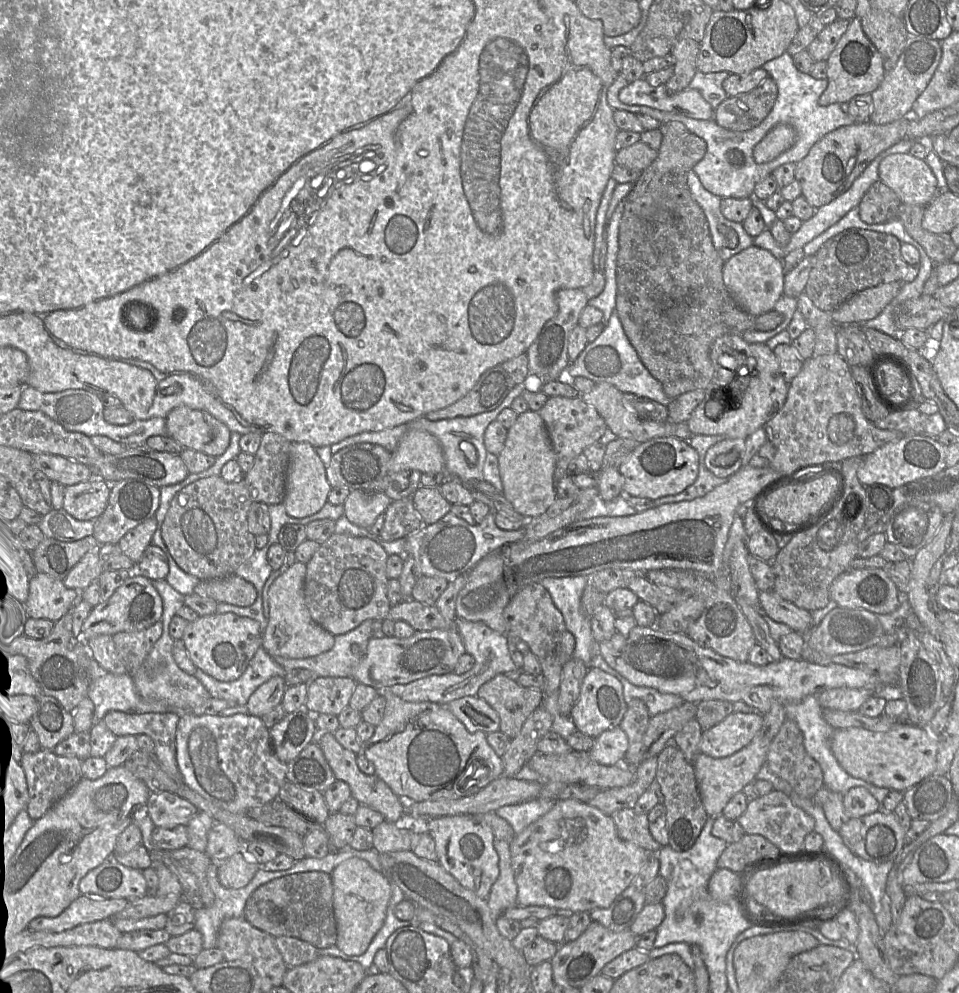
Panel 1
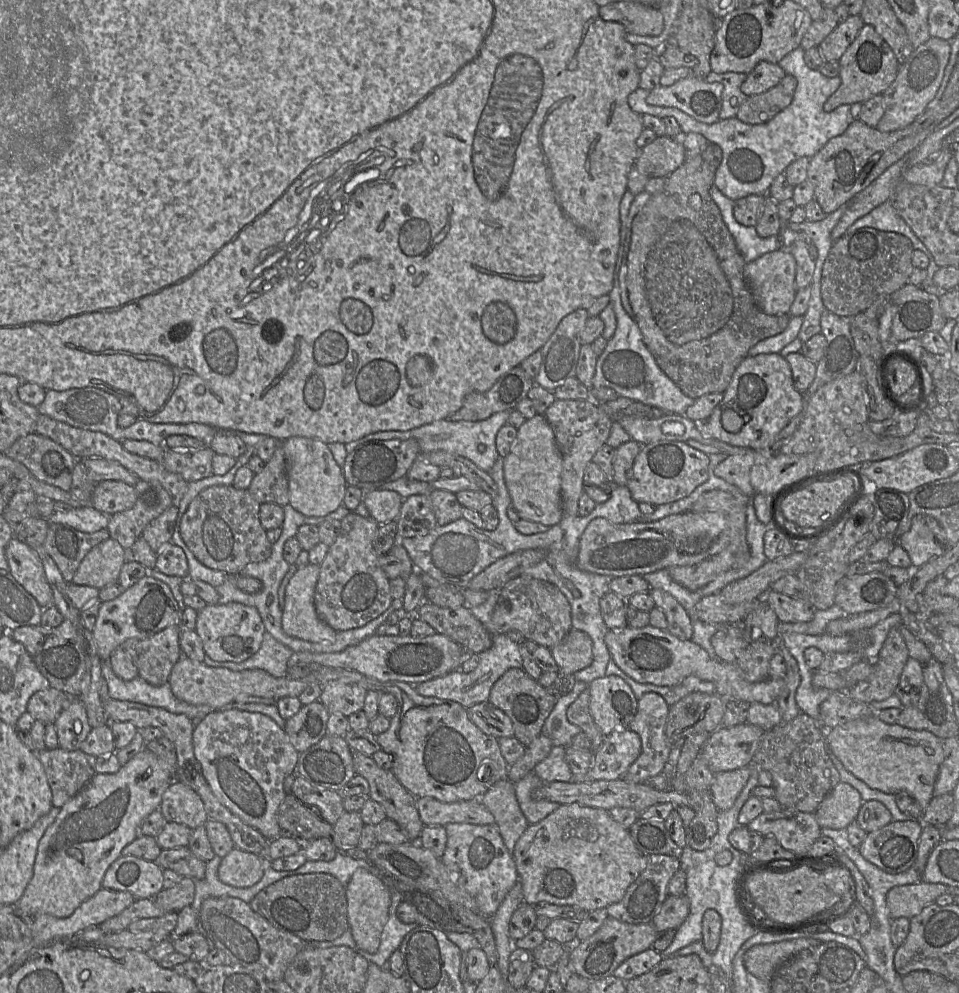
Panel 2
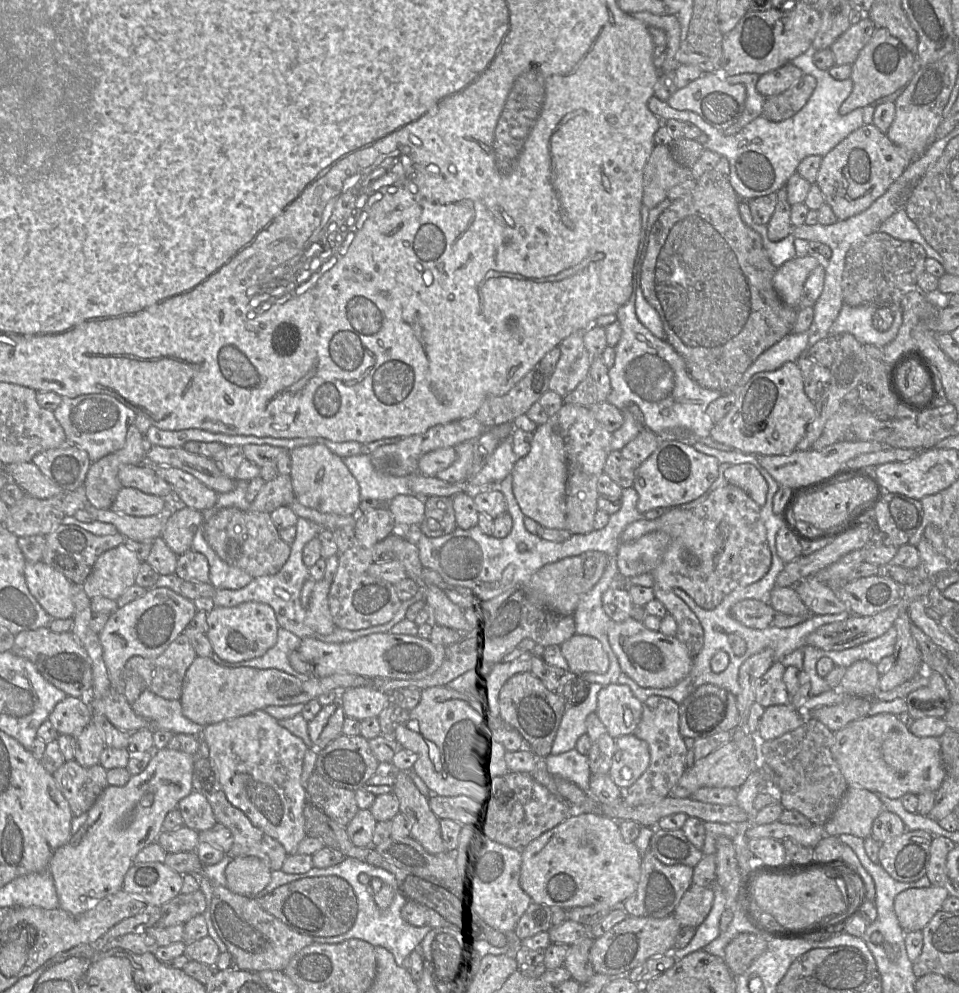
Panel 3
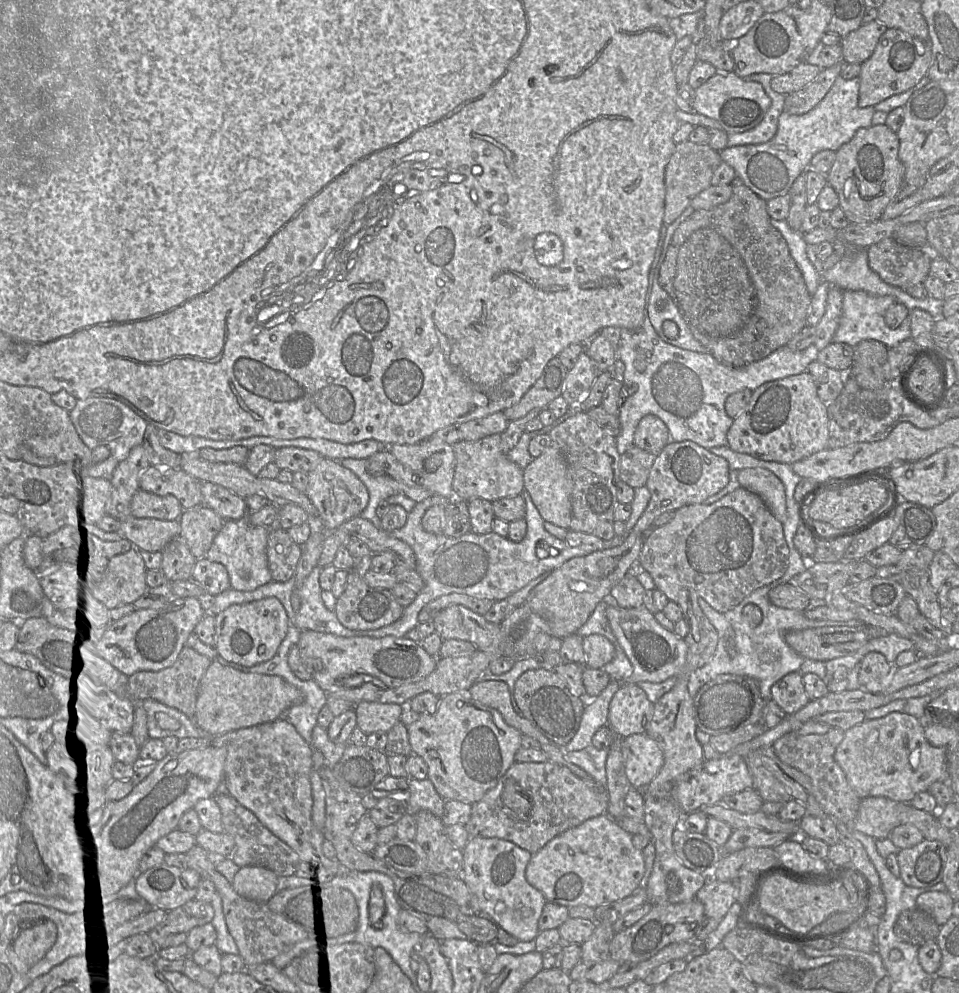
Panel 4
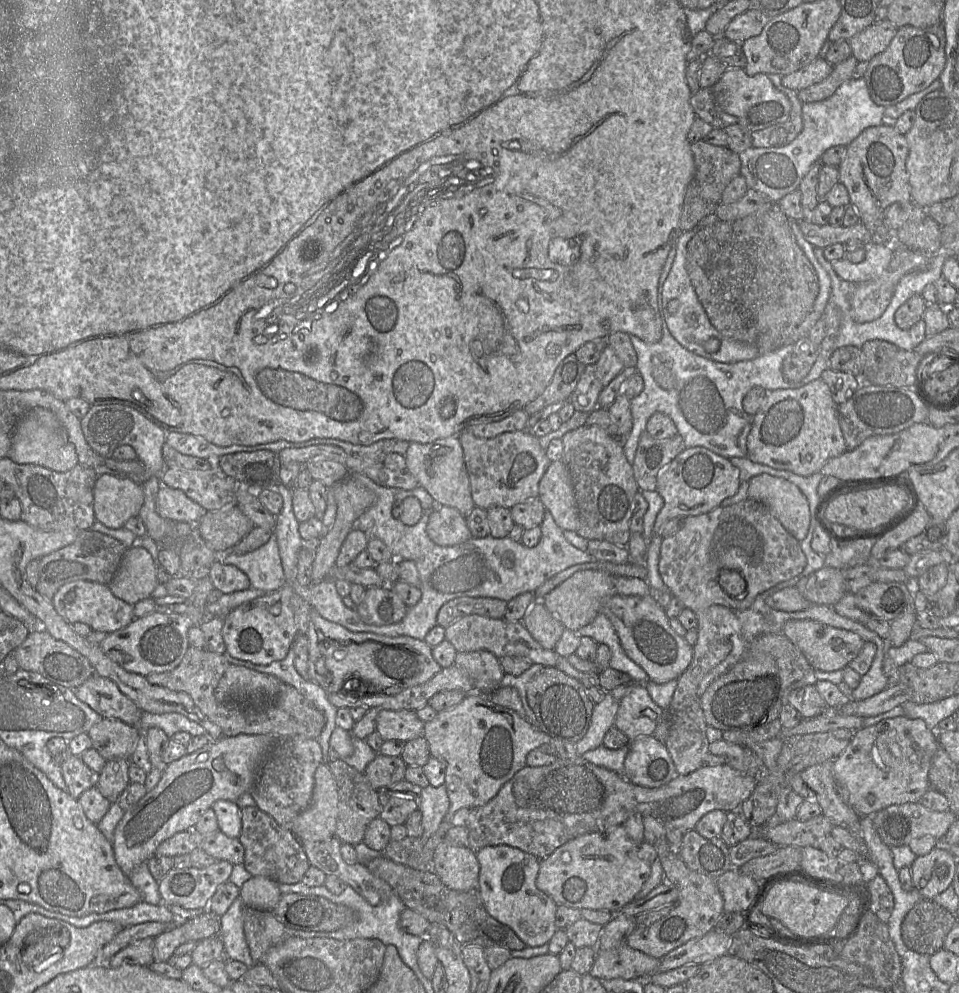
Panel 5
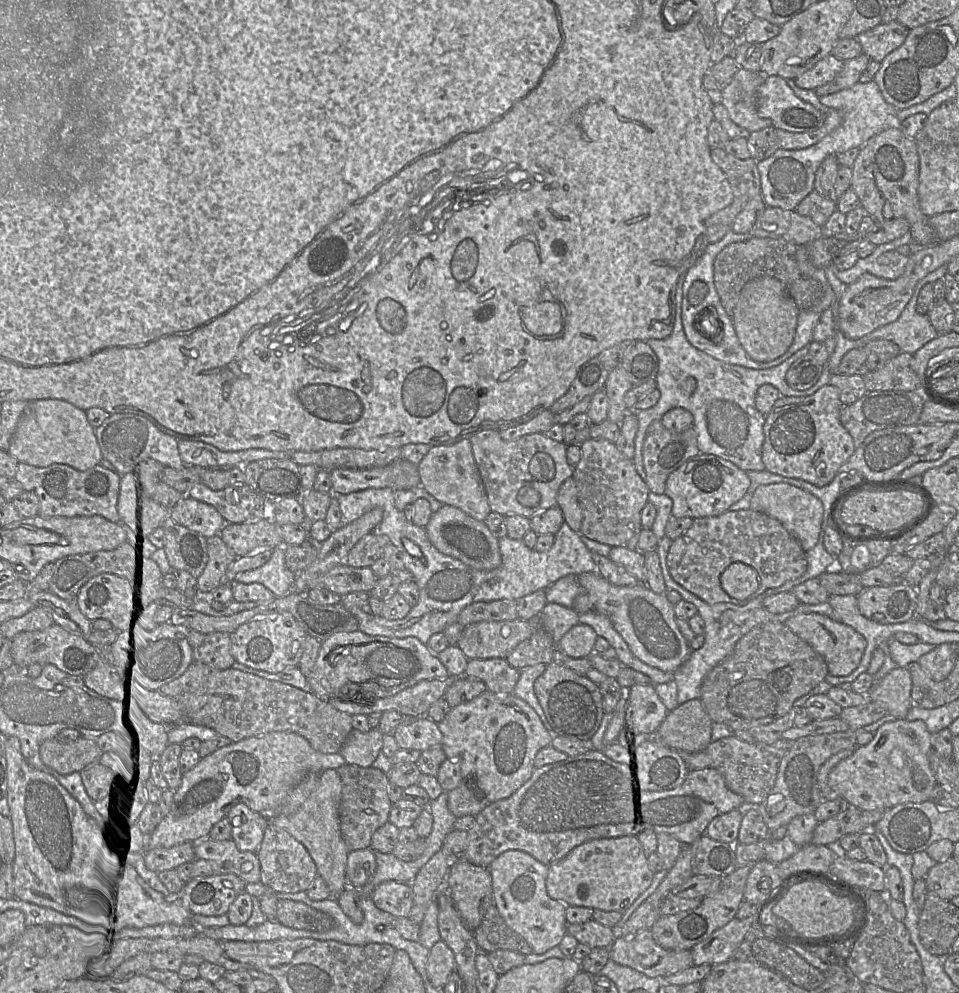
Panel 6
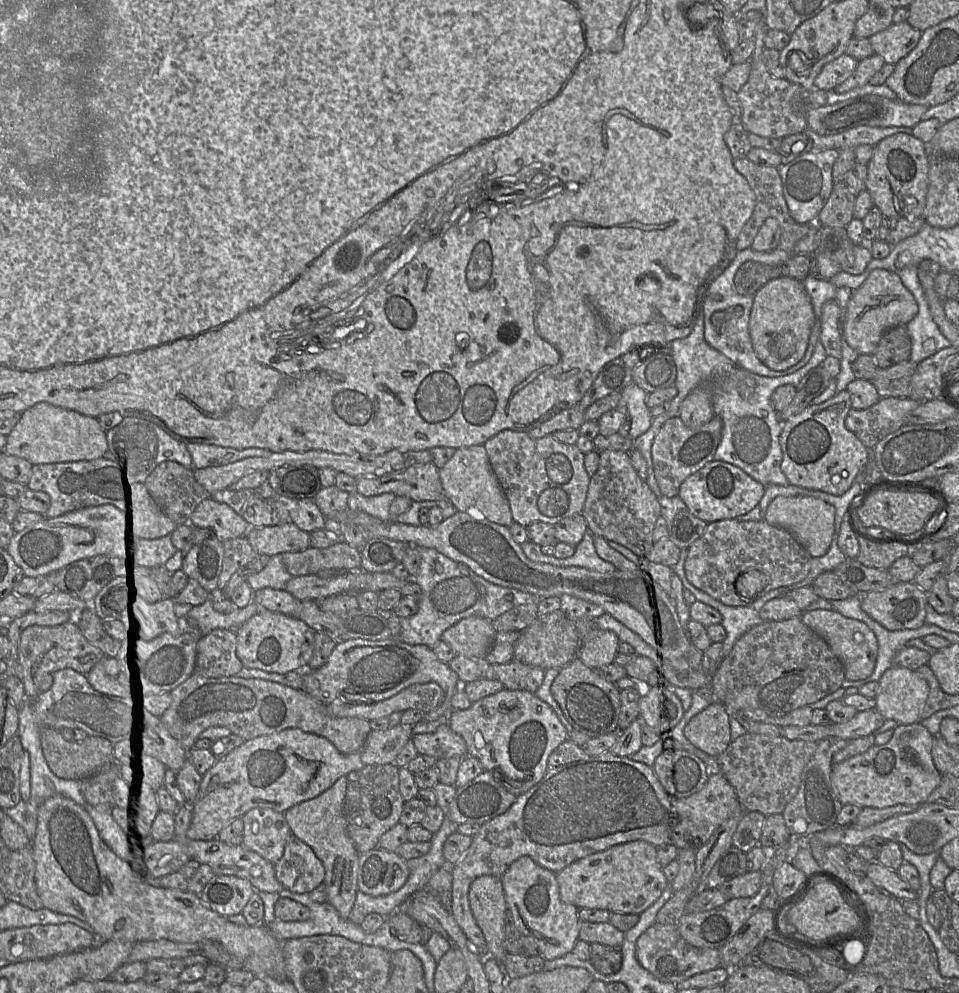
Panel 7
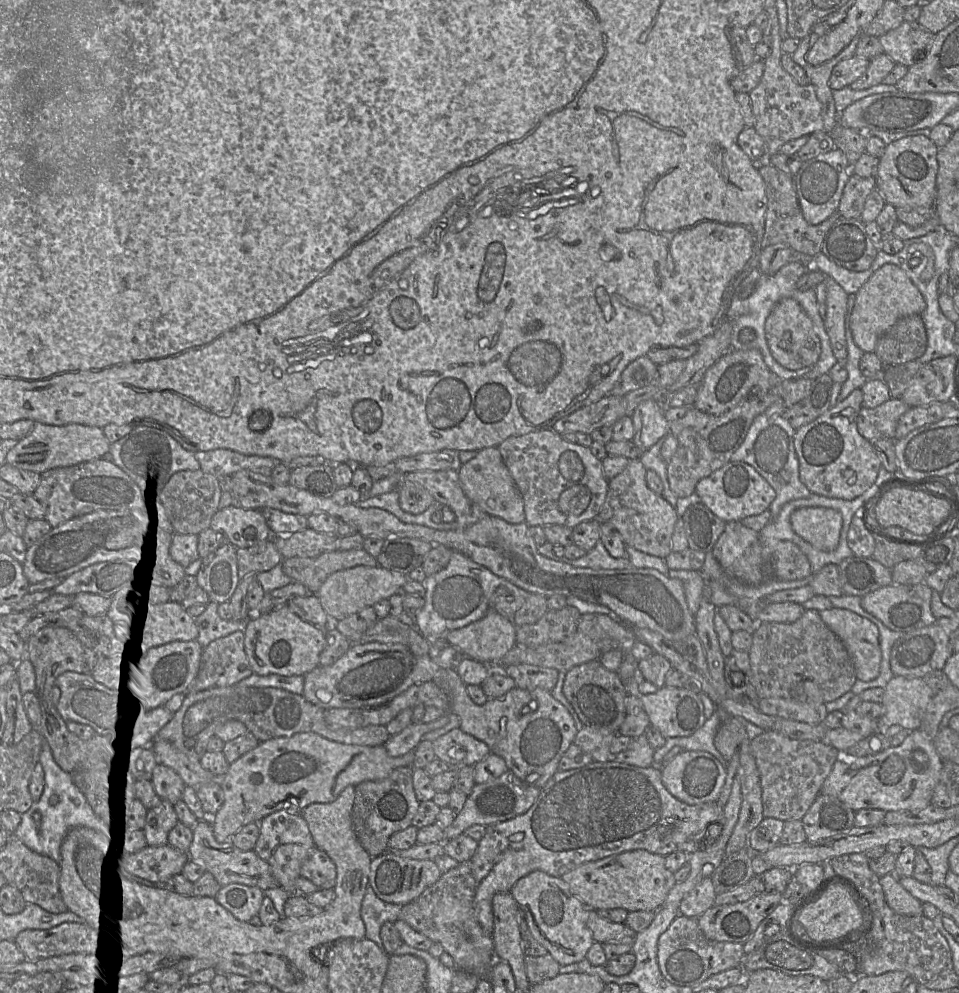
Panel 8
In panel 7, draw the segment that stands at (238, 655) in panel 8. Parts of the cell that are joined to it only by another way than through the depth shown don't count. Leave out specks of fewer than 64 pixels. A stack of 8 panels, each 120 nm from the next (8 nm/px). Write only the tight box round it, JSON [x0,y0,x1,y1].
[195,629,244,677]

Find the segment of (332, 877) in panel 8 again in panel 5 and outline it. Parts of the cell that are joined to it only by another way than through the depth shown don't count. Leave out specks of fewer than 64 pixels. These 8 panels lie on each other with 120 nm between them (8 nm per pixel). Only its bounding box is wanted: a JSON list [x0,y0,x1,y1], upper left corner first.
[239,806,310,884]

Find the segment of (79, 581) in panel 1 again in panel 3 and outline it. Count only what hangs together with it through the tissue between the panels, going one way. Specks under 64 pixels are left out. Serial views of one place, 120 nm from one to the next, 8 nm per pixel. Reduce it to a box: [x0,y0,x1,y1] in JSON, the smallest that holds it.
[81,544,141,601]

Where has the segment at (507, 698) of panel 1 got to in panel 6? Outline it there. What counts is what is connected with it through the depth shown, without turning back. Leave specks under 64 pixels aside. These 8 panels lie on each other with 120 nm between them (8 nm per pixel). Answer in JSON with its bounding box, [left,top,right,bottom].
[534,662,606,740]

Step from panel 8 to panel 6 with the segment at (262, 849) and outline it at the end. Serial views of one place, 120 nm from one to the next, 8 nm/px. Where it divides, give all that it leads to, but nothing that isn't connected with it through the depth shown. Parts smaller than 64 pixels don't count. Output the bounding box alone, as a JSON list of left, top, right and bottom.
[226,802,270,853]

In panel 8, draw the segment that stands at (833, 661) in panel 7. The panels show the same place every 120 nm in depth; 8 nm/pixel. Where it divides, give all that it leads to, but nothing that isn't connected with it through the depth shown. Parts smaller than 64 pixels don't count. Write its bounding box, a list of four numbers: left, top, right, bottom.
[748,610,857,704]

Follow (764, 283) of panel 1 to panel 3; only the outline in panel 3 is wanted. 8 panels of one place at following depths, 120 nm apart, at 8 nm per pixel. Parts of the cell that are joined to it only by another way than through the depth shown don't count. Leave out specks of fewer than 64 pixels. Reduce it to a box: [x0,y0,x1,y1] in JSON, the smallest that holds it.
[772,257,820,308]

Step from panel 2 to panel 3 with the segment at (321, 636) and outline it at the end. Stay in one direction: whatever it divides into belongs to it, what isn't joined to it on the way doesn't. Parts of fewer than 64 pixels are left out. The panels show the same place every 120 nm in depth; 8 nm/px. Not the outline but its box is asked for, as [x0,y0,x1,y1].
[301,556,338,634]

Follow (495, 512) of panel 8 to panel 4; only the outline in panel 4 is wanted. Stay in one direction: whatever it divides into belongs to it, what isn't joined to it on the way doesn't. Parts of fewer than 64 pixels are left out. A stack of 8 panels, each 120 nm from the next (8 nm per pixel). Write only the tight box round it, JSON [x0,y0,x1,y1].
[387,438,456,498]

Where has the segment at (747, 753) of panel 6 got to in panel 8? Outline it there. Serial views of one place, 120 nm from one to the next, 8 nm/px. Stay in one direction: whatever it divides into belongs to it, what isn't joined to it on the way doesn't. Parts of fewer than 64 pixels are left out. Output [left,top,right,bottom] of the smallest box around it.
[749,730,841,821]

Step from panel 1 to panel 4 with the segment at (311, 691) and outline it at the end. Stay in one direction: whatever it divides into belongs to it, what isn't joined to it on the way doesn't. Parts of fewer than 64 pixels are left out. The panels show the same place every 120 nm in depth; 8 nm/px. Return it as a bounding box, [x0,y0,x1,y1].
[354,702,402,734]

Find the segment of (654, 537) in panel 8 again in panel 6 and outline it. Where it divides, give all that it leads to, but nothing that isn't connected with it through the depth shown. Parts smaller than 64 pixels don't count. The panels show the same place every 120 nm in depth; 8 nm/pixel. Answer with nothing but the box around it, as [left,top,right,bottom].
[573,438,649,550]

